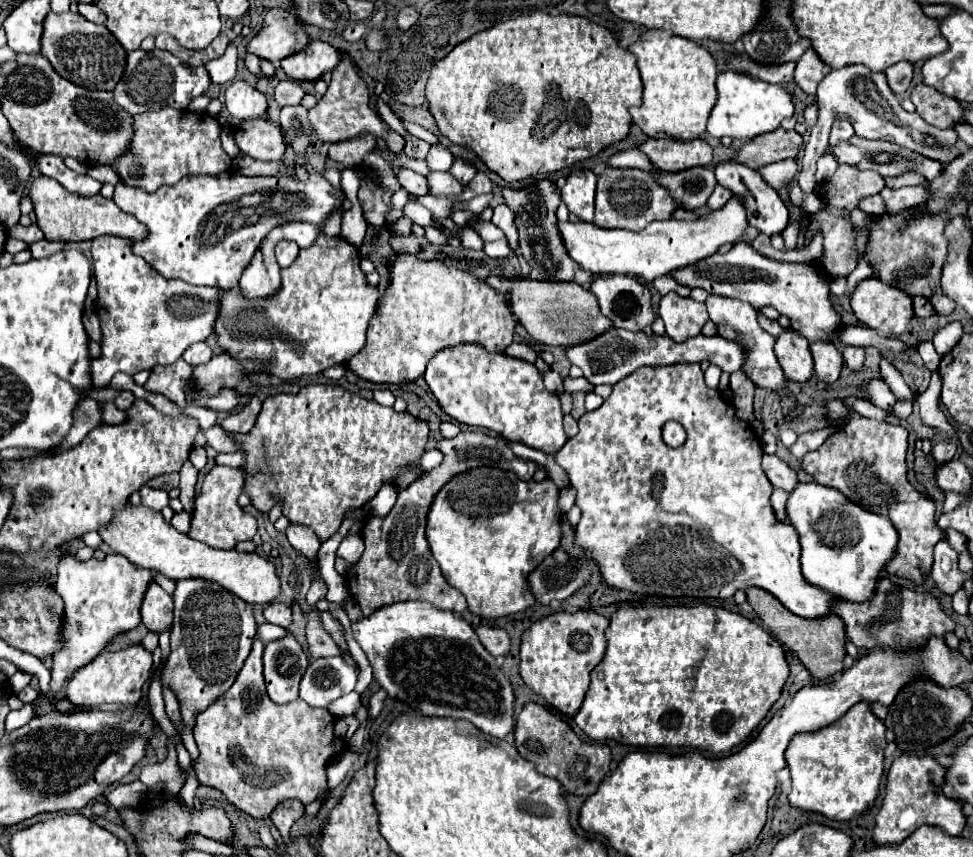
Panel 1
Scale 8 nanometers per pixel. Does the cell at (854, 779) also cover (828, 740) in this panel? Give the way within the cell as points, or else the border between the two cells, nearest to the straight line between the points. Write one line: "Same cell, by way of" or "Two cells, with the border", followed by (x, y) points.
Same cell, by way of (854, 775)

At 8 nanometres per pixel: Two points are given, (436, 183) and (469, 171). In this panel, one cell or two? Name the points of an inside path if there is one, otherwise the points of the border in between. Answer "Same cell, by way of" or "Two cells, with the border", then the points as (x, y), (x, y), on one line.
Two cells, with the border (449, 171), (458, 181), (460, 181), (461, 184), (464, 184), (466, 187)

